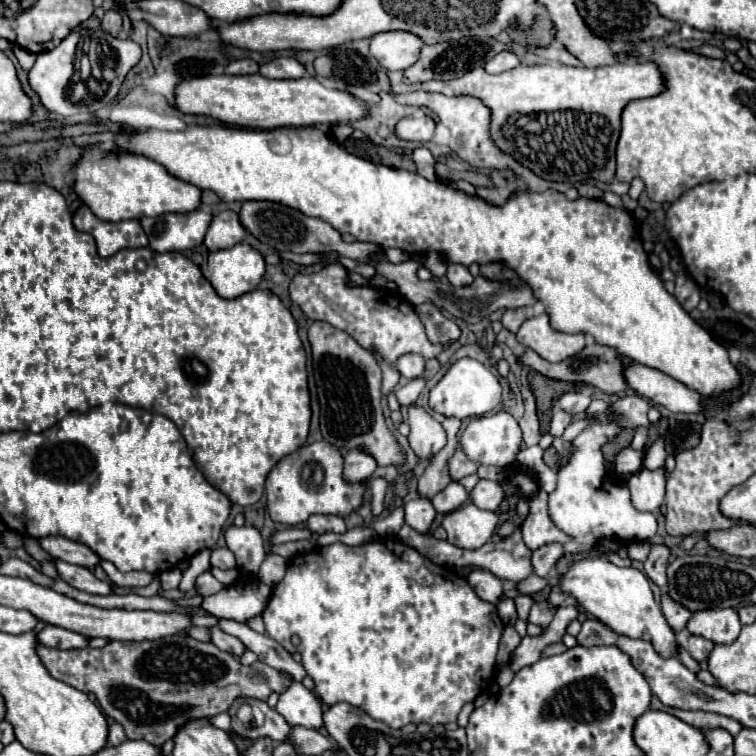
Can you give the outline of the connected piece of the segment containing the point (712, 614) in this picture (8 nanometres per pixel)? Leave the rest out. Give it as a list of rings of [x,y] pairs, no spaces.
[[[733,608],[699,610],[691,616],[687,630],[715,644],[731,644],[741,632],[741,622],[737,610]]]

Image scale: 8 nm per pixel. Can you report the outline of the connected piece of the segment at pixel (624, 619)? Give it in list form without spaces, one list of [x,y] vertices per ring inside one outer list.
[[[583,558],[573,562],[569,570],[559,578],[559,588],[561,592],[571,594],[579,606],[583,606],[593,618],[609,626],[613,632],[637,640],[647,640],[661,656],[675,654],[675,632],[667,624],[661,606],[655,602],[649,580],[643,572],[615,566],[605,558]]]

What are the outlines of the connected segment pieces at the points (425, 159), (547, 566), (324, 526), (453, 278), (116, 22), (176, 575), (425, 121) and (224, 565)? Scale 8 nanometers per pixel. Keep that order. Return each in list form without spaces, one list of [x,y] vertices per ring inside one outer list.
[[[417,148],[415,152],[413,152],[413,162],[415,162],[415,166],[417,166],[417,172],[421,174],[421,176],[425,176],[427,180],[435,180],[437,176],[435,176],[435,170],[433,170],[433,166],[435,166],[435,158],[433,158],[433,154],[427,150],[427,148]]]
[[[553,542],[553,544],[545,544],[537,550],[533,550],[531,554],[531,566],[533,566],[533,574],[547,578],[547,574],[555,568],[555,562],[563,556],[563,546]]]
[[[313,514],[307,520],[307,528],[315,534],[325,534],[325,532],[345,532],[345,522],[341,516],[323,516],[323,514]]]
[[[449,264],[447,268],[447,280],[453,284],[453,286],[467,286],[473,282],[473,276],[469,274],[469,270],[461,264]]]
[[[107,10],[103,16],[103,28],[109,34],[119,36],[119,32],[121,32],[121,10]]]
[[[173,568],[173,570],[165,570],[163,572],[163,590],[171,590],[171,588],[177,588],[181,580],[181,570],[179,568]]]
[[[425,116],[425,118],[403,118],[397,124],[397,136],[403,140],[413,140],[413,142],[429,142],[433,140],[435,134],[435,120]]]
[[[213,548],[211,550],[211,566],[217,566],[221,570],[231,570],[237,568],[237,560],[227,548]]]

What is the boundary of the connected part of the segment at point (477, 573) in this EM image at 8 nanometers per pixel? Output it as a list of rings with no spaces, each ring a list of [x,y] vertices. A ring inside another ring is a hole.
[[[473,570],[467,576],[467,582],[477,592],[477,596],[485,602],[497,602],[503,594],[501,580],[495,574],[491,574],[489,570]]]

